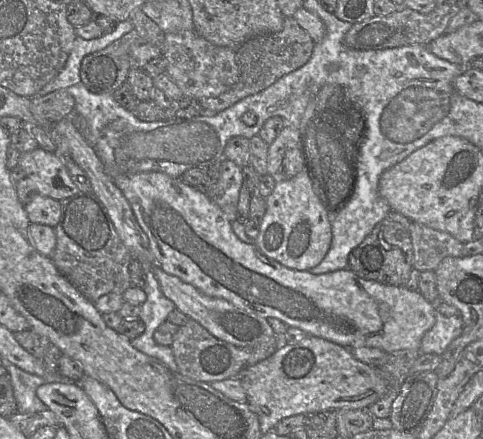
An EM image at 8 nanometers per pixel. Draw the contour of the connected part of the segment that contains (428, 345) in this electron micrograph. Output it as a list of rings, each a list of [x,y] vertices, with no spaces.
[[[435,311],[436,322],[421,340],[421,353],[442,355],[449,344],[462,334],[463,321],[460,316],[444,316]]]

